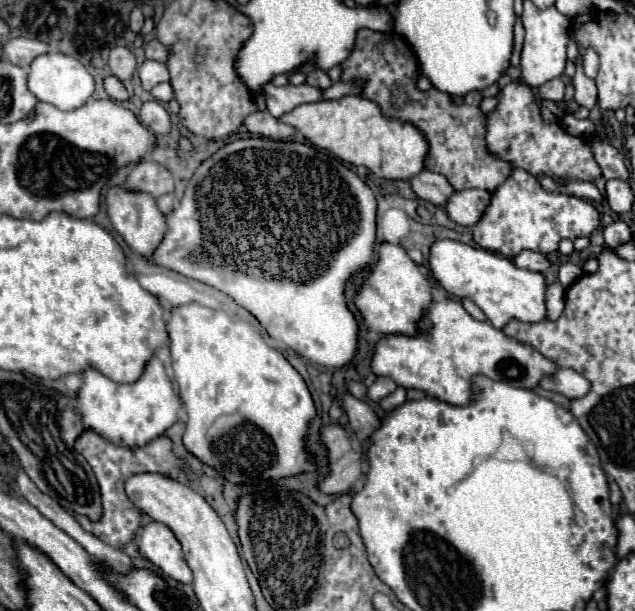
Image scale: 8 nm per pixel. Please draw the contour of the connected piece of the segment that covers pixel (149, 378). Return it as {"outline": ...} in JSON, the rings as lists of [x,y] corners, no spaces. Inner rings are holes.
{"outline":[[[154,356],[140,380],[134,384],[116,384],[94,368],[84,370],[84,384],[76,398],[76,410],[82,416],[84,428],[92,428],[100,436],[124,446],[144,446],[164,434],[178,420],[180,398],[174,396],[172,382],[168,380],[162,362]]]}

